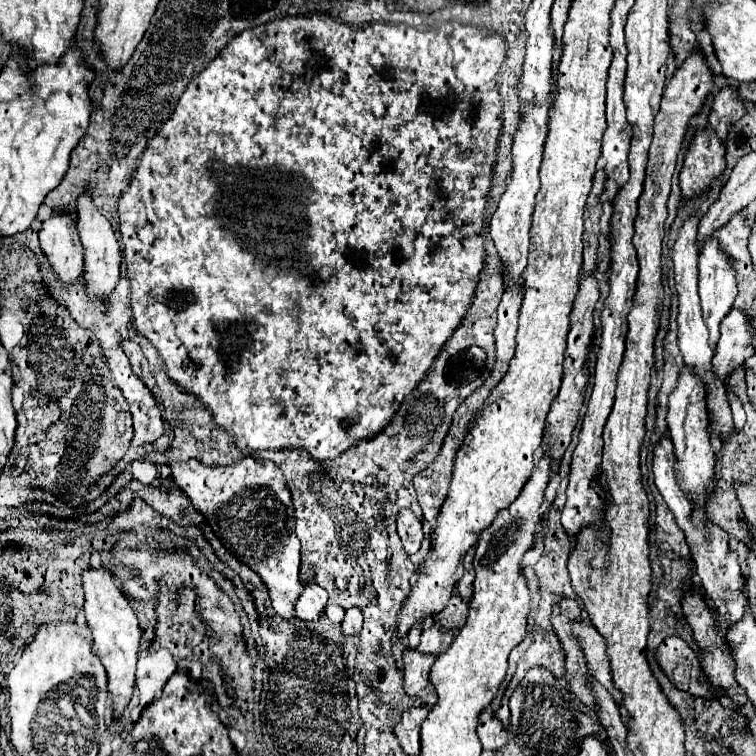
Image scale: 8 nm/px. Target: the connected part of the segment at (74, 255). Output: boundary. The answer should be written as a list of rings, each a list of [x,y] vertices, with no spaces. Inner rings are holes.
[[[56,211],[42,223],[40,247],[62,283],[72,283],[82,275],[82,243],[78,239],[72,213]]]

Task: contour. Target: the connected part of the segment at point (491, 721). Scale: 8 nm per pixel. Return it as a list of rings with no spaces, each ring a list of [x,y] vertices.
[[[482,711],[480,715],[480,723],[478,723],[478,737],[480,743],[486,751],[496,751],[502,749],[508,743],[508,731],[506,727],[500,723],[500,719],[490,711]]]

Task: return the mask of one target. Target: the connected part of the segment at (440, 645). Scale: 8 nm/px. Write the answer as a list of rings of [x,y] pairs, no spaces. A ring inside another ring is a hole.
[[[432,625],[432,627],[428,627],[422,633],[418,649],[424,651],[424,653],[438,655],[438,653],[442,653],[442,651],[448,649],[448,645],[452,643],[452,639],[454,639],[454,631],[442,631],[442,627]]]

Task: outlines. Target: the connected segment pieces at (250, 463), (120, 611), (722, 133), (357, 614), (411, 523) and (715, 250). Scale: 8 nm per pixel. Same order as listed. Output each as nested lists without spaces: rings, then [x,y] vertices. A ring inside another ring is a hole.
[[[246,457],[234,465],[204,465],[198,463],[198,459],[190,461],[170,461],[172,469],[172,481],[190,497],[194,507],[208,519],[212,531],[222,541],[222,545],[238,557],[242,563],[252,567],[264,581],[264,585],[270,591],[272,607],[280,617],[294,619],[294,603],[298,601],[298,595],[302,593],[302,583],[298,579],[298,565],[300,565],[300,543],[294,533],[294,507],[292,507],[292,495],[286,487],[284,475],[278,465],[272,461]]]
[[[104,567],[86,569],[82,573],[82,589],[86,597],[84,601],[86,623],[90,625],[94,637],[94,653],[100,657],[108,673],[108,693],[110,693],[108,709],[112,715],[122,715],[134,691],[134,673],[136,673],[136,659],[138,659],[136,653],[140,647],[138,619],[134,615],[128,597],[124,595],[124,589],[118,585],[112,571],[106,571]]]
[[[724,87],[722,91],[718,91],[708,119],[710,119],[710,127],[714,127],[716,135],[722,139],[722,143],[726,143],[726,135],[730,133],[730,127],[742,115],[744,115],[744,103],[738,97],[736,89]]]
[[[358,607],[348,609],[346,617],[342,621],[342,633],[344,635],[356,635],[362,629],[362,621],[364,621],[364,615],[362,615],[362,611],[358,611]]]
[[[402,509],[396,515],[396,523],[398,523],[398,535],[402,539],[402,545],[406,549],[408,555],[418,553],[422,539],[424,539],[424,531],[422,531],[422,521],[410,511],[410,509]]]
[[[716,241],[704,243],[698,261],[700,271],[700,299],[704,311],[704,323],[710,331],[710,347],[716,349],[720,339],[718,325],[724,315],[732,309],[736,299],[736,273],[726,261],[726,253],[718,247]]]

